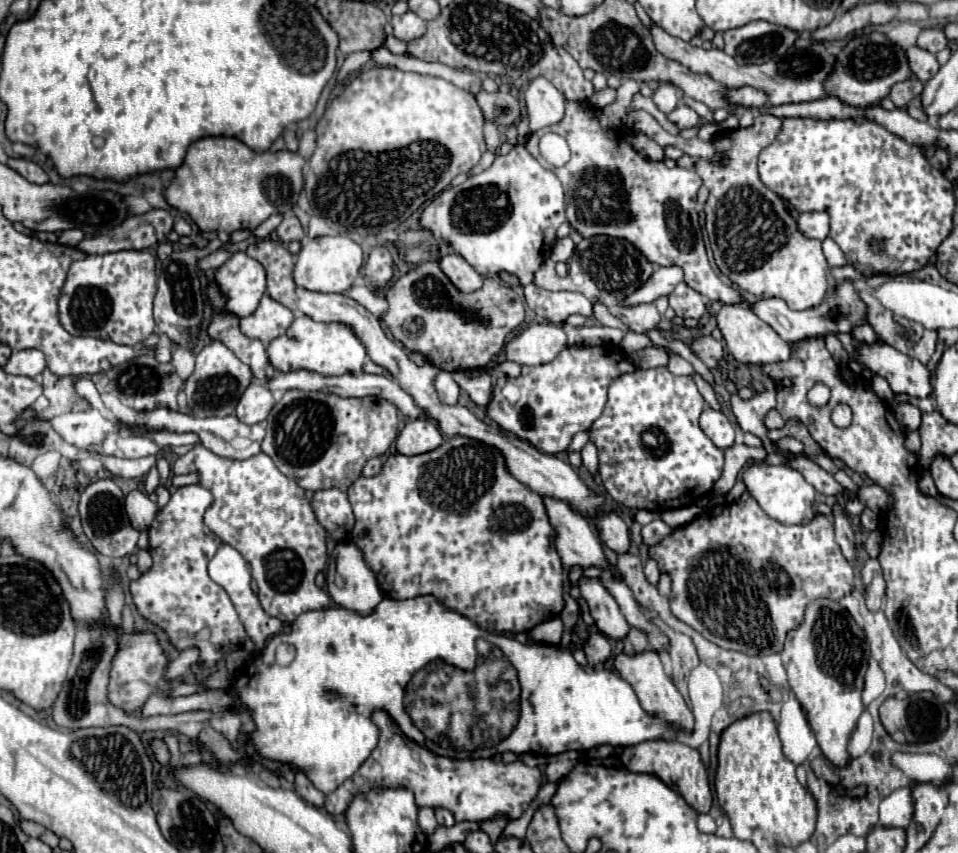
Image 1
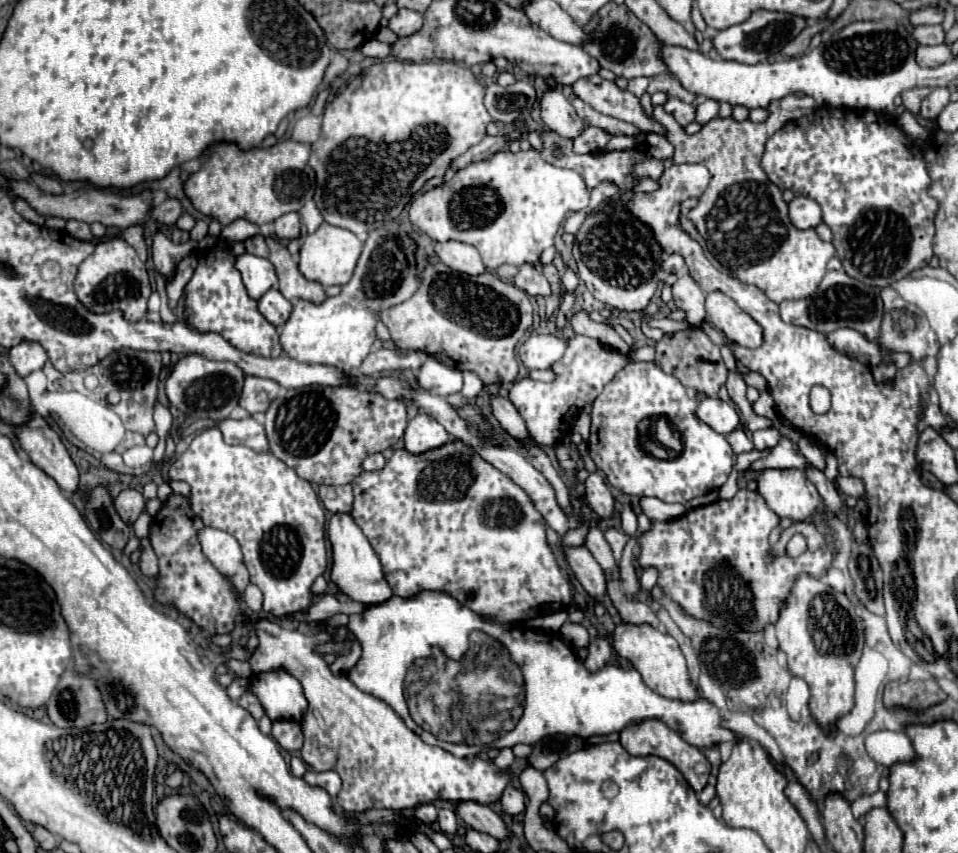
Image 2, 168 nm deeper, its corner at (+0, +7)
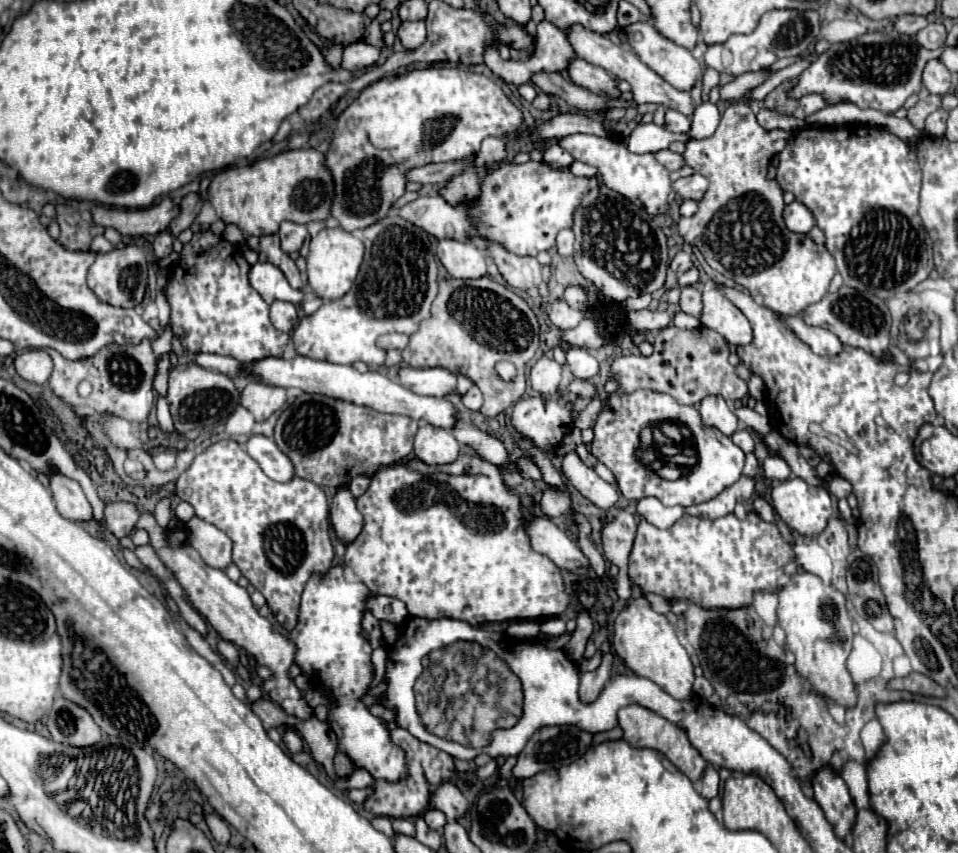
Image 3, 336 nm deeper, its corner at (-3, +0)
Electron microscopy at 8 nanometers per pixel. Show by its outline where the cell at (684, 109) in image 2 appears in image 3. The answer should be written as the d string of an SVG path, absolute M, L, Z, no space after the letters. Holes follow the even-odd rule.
M666 110L666 130L670 132L676 132L676 134L682 134L682 132L688 132L690 130L690 118L680 114L680 112L674 112L674 110Z

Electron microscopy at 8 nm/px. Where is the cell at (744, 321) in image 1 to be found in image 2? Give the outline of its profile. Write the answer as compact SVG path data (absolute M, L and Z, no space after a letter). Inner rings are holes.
M721 291L709 293L705 307L707 321L711 321L717 329L721 329L731 343L749 349L763 345L763 327L725 293Z

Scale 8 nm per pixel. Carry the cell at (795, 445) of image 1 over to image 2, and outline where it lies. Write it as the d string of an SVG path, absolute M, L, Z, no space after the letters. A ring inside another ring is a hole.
M773 427L753 433L755 449L773 449L779 443L779 439L781 439L781 433L777 429L773 429Z

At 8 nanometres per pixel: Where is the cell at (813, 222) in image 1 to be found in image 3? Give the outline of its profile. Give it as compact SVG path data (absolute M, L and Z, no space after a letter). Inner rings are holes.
M796 200L792 204L784 206L782 218L786 222L786 228L790 228L792 232L802 232L802 234L810 232L810 228L816 224L812 212L804 204L800 204Z

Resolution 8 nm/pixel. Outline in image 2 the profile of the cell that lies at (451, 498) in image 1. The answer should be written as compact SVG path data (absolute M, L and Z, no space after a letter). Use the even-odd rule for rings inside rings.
M455 439L455 441L445 443L439 449L431 449L431 451L425 451L421 455L413 455L405 449L397 449L381 471L373 471L373 473L363 471L351 485L353 485L353 493L355 493L355 503L353 503L351 515L353 515L355 523L361 527L361 531L365 533L365 537L369 539L377 557L381 559L385 579L387 579L387 583L389 583L389 587L393 589L395 595L413 597L413 595L417 595L419 591L425 591L425 589L443 591L443 593L455 597L461 605L475 611L477 615L493 619L497 623L513 623L513 621L533 619L533 617L539 617L539 615L555 613L561 607L567 607L571 603L571 597L573 597L571 587L569 587L569 581L563 577L563 573L561 573L561 569L555 561L555 555L553 555L553 551L547 543L547 525L545 525L541 513L535 509L533 501L529 499L529 495L519 485L515 485L507 475L503 475L491 463L483 461L479 457L479 453L475 449L471 449L469 445L465 445L463 441Z

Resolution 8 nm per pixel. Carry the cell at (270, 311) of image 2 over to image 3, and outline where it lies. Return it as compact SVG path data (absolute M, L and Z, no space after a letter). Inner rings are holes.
M274 302L270 306L270 320L280 332L292 332L292 328L298 322L296 306L290 302Z

